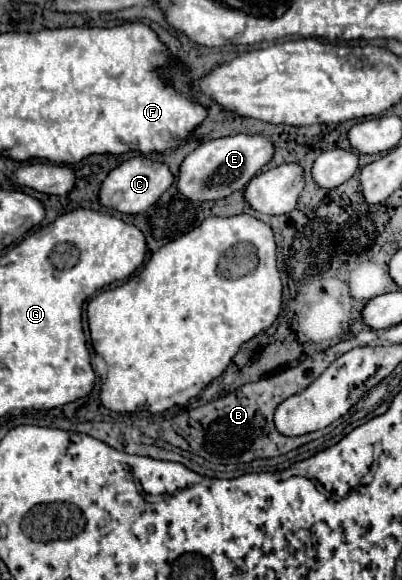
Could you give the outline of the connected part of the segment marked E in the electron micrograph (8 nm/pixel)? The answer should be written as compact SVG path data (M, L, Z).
M232 135L222 139L212 139L202 143L192 151L180 165L176 189L182 197L190 201L216 201L232 195L246 187L246 183L270 161L274 153L272 143L262 135Z

